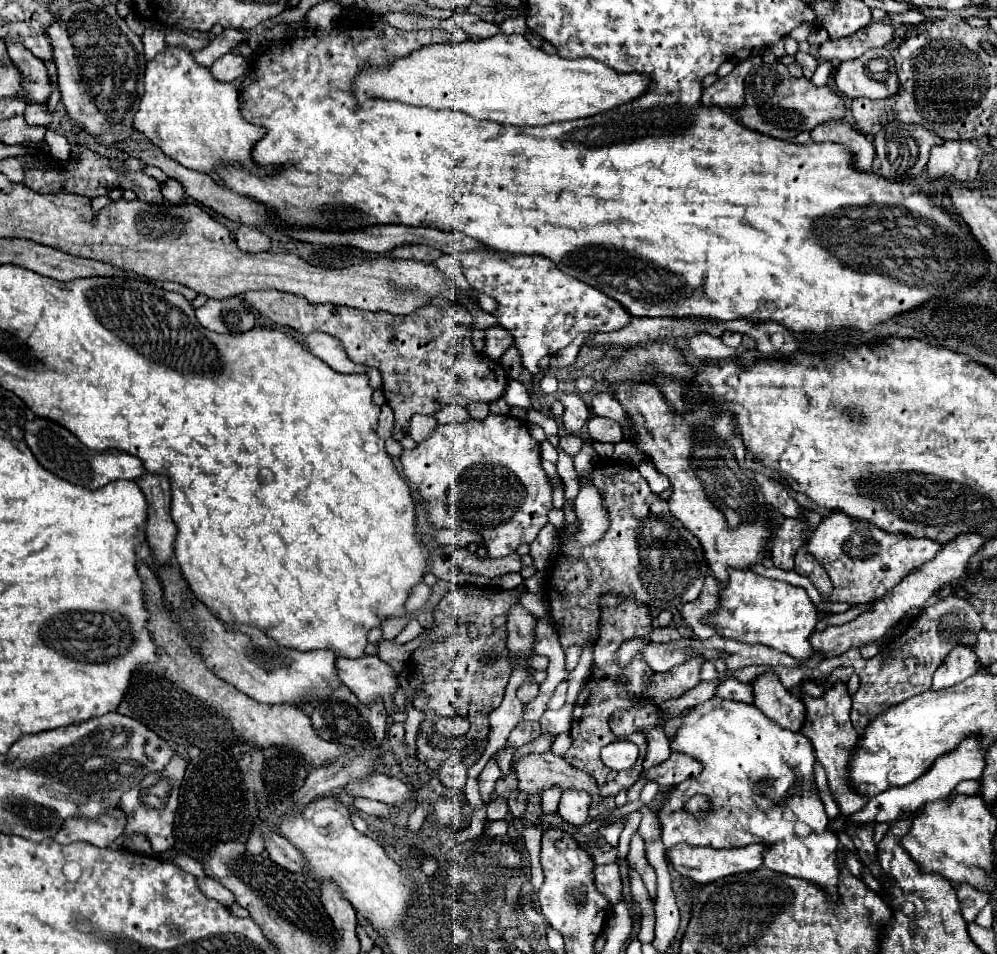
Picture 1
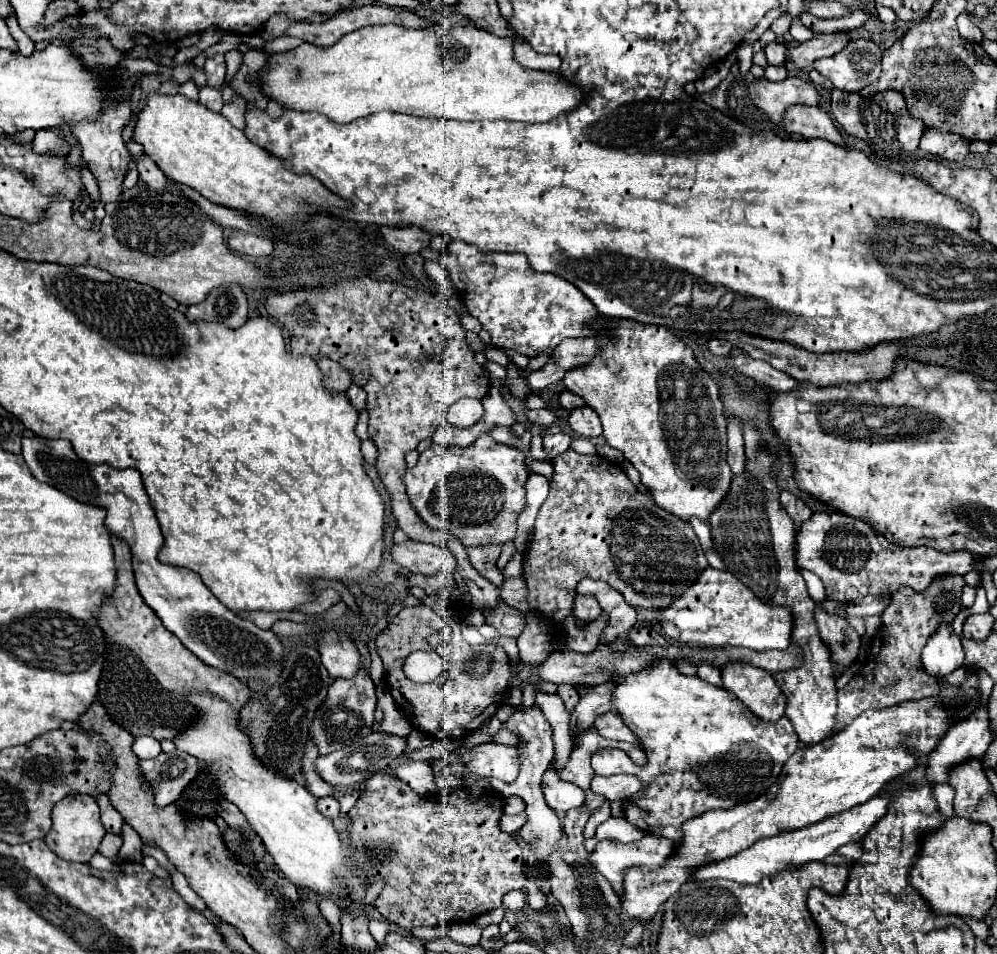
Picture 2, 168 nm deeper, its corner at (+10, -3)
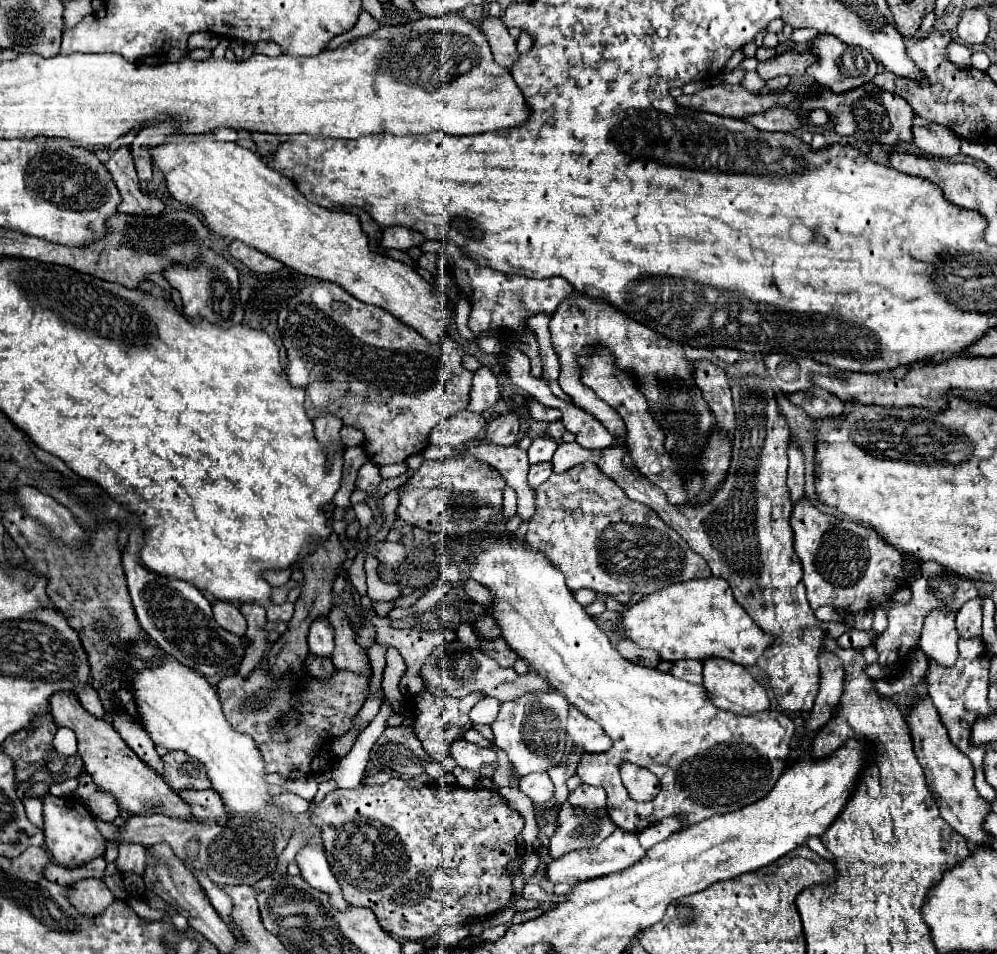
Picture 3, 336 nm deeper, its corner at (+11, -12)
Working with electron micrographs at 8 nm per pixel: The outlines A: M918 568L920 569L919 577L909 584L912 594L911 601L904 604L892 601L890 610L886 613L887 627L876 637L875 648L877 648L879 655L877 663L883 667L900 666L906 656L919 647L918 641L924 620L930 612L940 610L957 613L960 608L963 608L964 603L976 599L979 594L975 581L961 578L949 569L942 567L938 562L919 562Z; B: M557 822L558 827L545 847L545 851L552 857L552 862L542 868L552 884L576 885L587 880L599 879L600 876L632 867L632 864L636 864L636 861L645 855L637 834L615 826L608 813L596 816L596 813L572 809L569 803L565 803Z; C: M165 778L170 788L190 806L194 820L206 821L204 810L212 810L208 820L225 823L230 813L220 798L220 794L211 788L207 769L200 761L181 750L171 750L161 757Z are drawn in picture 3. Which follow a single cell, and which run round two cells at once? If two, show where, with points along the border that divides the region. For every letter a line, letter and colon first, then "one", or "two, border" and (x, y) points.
A: one
B: two, border (617, 827), (598, 843), (572, 850), (552, 859)
C: two, border (210, 787), (201, 789), (184, 788), (177, 791)

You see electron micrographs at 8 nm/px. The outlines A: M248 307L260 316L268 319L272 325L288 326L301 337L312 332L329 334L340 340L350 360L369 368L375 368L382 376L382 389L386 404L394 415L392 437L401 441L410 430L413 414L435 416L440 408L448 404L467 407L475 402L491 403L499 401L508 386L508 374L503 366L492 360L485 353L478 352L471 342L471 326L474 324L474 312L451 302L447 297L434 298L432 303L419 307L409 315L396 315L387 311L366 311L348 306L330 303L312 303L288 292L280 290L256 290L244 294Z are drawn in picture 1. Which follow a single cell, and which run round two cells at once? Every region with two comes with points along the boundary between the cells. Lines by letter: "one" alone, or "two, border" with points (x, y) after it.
A: one

